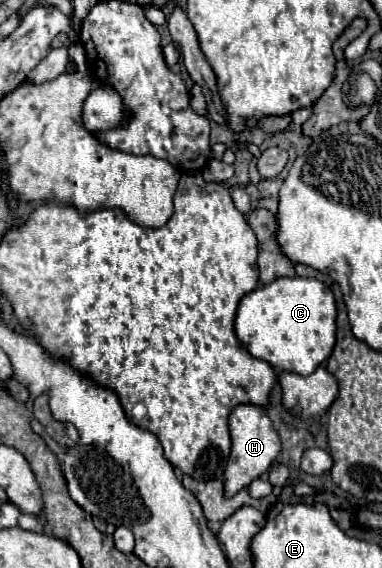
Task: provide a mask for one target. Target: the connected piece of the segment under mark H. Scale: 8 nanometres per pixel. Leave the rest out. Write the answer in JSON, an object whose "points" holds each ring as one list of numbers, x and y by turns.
{"points":[[243,403,231,409,229,431,231,431,233,447,231,447,231,455,229,455,227,469,225,469,225,495,233,497,237,491,245,489,253,479,269,471,271,463,281,451,281,441,279,441,277,431,271,425,267,411,261,405,253,405,253,403]]}

